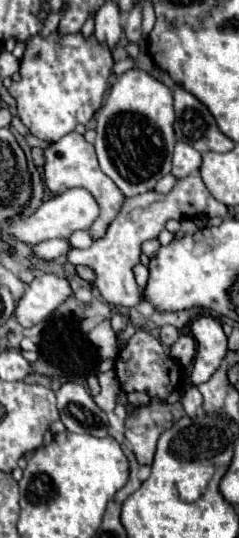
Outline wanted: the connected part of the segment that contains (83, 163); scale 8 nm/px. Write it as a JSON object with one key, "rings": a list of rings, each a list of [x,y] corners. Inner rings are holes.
{"rings":[[[70,132],[64,138],[60,138],[58,142],[54,142],[50,148],[46,148],[44,156],[46,156],[46,164],[44,164],[44,182],[46,182],[46,188],[54,196],[66,192],[70,188],[76,188],[76,186],[78,188],[86,188],[98,200],[98,206],[100,206],[98,224],[106,226],[106,230],[108,230],[108,224],[116,218],[116,212],[120,212],[120,208],[122,208],[124,196],[116,188],[116,184],[100,170],[96,154],[94,154],[94,146],[90,142],[86,142],[86,138],[82,134]]]}

